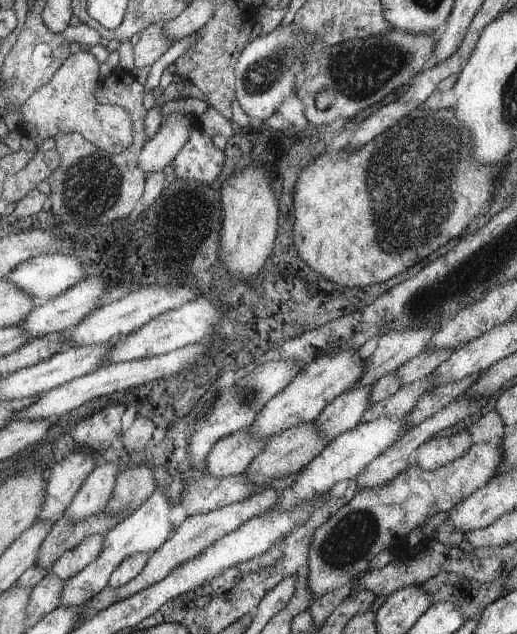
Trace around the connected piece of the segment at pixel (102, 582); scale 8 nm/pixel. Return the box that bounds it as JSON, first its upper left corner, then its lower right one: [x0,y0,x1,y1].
[60,486,177,608]

